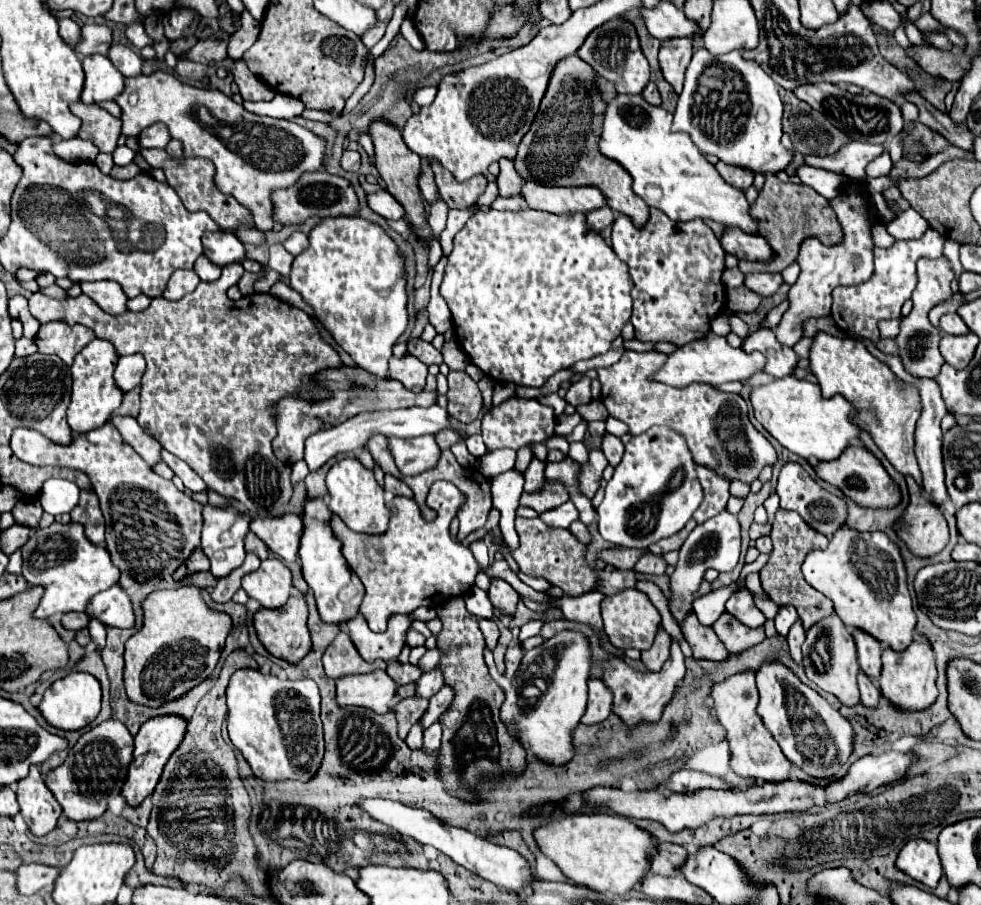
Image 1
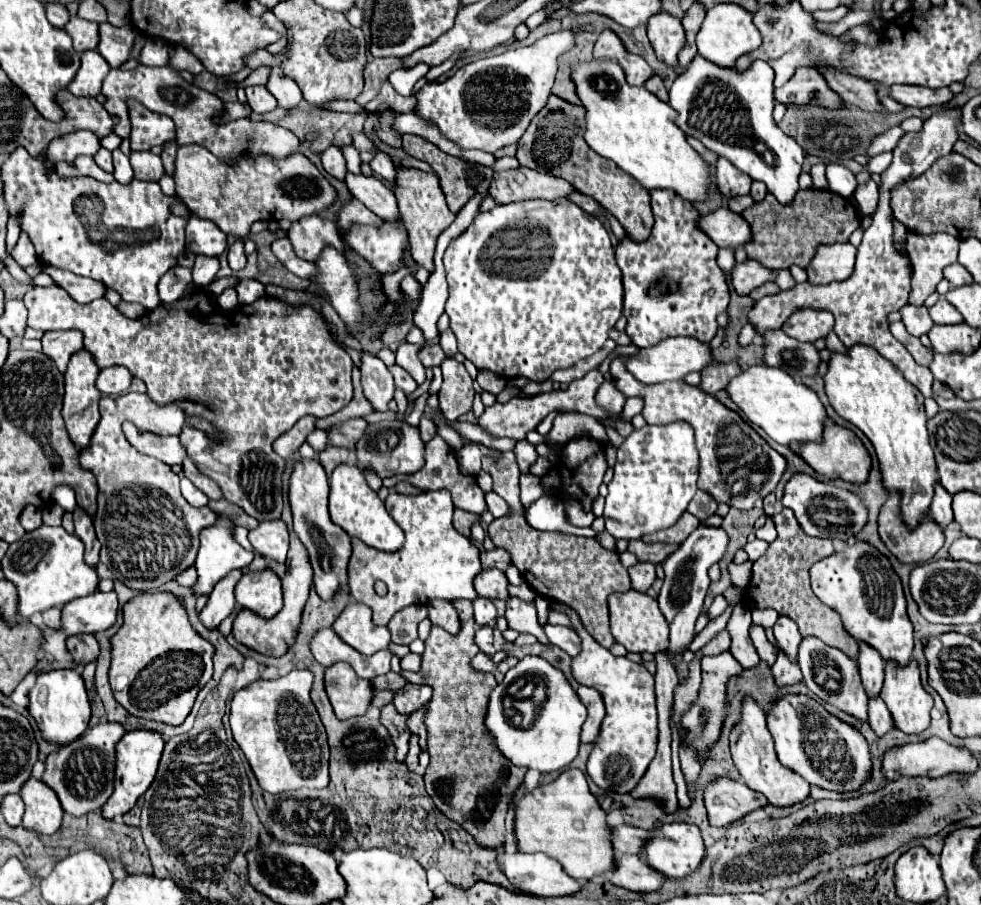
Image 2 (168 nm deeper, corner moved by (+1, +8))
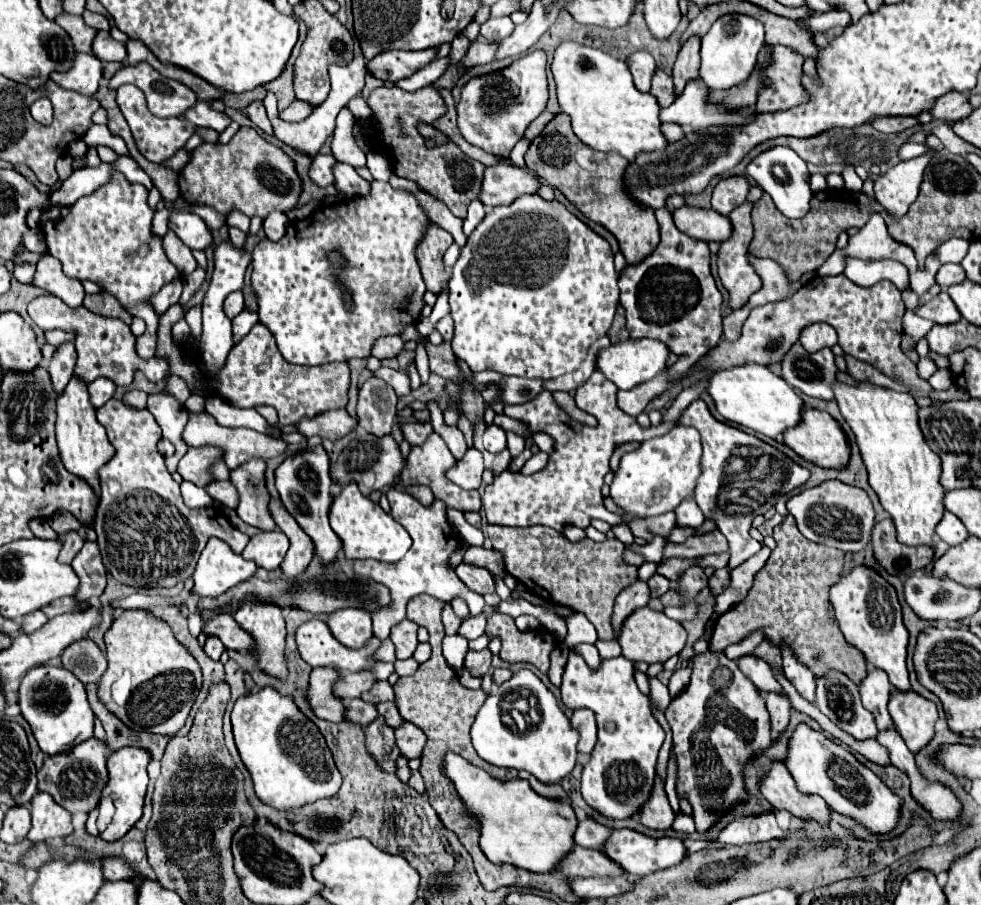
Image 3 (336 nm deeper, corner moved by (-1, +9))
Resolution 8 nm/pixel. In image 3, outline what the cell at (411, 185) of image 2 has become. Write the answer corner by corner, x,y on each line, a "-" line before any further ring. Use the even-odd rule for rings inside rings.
431,224
427,236
423,238
423,244
419,244
417,248
417,260
423,272
425,286
429,292
437,296
447,290
447,282
451,278
443,264
443,254
451,246
451,242
453,238
449,232
445,232
437,224

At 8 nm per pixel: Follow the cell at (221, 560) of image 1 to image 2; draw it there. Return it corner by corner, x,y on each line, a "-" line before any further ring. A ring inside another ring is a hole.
217,515
217,521
209,527
205,527
201,533
199,533
199,539
201,539
201,547
199,547
199,553
197,553
197,561
195,561
195,567
197,567
197,573
199,573
199,579
193,587
193,593
195,595
209,595
215,587
215,583
219,579
223,579
229,571
233,569
241,569
241,567
247,567
251,561
253,561
253,553
245,551
233,537
233,529
235,529
235,523
225,517
225,515

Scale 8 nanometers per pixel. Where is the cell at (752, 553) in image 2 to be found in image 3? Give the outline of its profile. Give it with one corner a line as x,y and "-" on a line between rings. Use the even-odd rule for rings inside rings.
695,400
681,416
679,424
687,424
699,430
703,440
703,456
701,456
701,476
695,486
695,502
699,504
703,516
713,520
717,530
729,542
730,572
739,564
743,564
749,556
761,550
761,544
749,536
751,520
757,514
765,514
771,506
775,506
777,498
789,494
791,490
803,486
809,480
809,470
795,464
777,448
757,440
743,430
731,428
729,424
717,422
707,410
703,400

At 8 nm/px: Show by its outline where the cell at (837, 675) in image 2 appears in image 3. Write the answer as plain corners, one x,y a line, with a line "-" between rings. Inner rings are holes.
837,670
817,680
817,708
855,740
877,736
871,712
859,700
859,686

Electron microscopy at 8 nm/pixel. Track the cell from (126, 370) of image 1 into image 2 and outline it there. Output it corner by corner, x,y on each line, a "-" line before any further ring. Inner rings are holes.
123,365
107,367
97,377
97,389
101,389
103,395
121,395
127,393
131,385
131,373

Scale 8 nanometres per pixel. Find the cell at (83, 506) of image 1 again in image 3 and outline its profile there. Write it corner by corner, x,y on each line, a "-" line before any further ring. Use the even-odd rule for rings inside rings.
85,542
81,552
75,556
73,564
75,574
79,576
79,592
75,592
75,600
85,602
91,598
99,598
105,590
105,582
107,582
107,572
105,566
101,562
101,554
99,554
99,546
95,542

